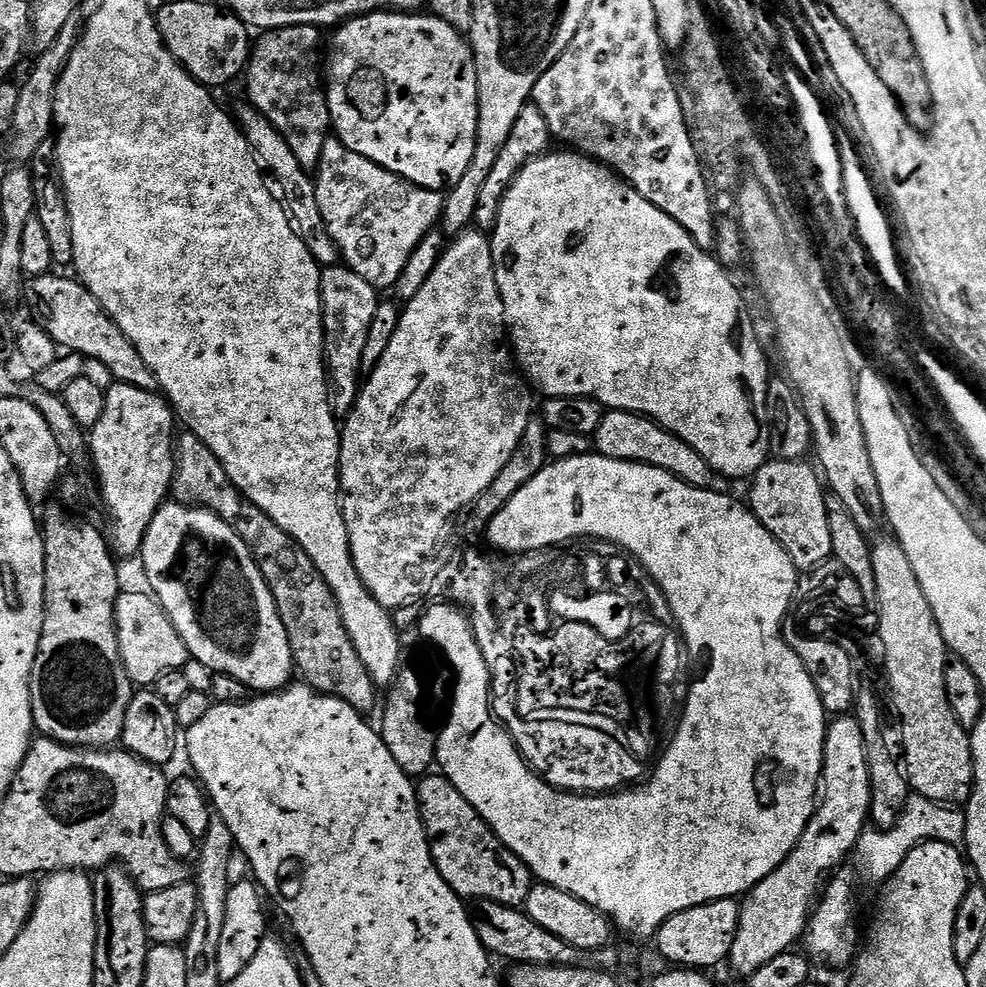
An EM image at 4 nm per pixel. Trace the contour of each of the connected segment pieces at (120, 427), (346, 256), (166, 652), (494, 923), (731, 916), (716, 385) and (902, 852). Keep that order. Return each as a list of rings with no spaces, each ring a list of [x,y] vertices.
[[[119,382],[113,383],[104,394],[102,418],[90,430],[90,456],[96,463],[96,476],[100,479],[100,496],[108,507],[112,521],[106,527],[106,539],[115,555],[135,557],[144,545],[146,530],[159,508],[164,507],[172,491],[172,481],[176,479],[176,448],[178,417],[171,404],[157,391],[138,390]]]
[[[335,138],[328,139],[322,150],[314,183],[322,222],[336,243],[340,260],[354,274],[358,274],[358,278],[366,278],[366,282],[378,290],[395,289],[402,270],[406,270],[406,262],[410,262],[410,254],[414,254],[418,242],[422,242],[422,238],[426,238],[426,234],[439,225],[440,217],[444,214],[444,196],[441,193],[419,188],[409,180],[395,176],[390,170],[354,154]]]
[[[124,590],[116,599],[118,650],[126,666],[126,674],[136,686],[155,685],[157,678],[162,674],[181,671],[190,659],[188,648],[182,642],[178,630],[174,630],[163,606],[155,596],[144,592]]]
[[[489,900],[479,901],[477,908],[480,909],[471,913],[472,925],[482,946],[493,957],[513,960],[511,963],[516,966],[532,964],[535,968],[575,968],[589,963],[589,953],[562,942],[562,938],[554,938],[550,930],[542,930],[542,926],[538,926],[538,922],[534,922],[534,918],[520,908],[495,904]]]
[[[735,899],[711,900],[690,910],[682,910],[670,918],[656,932],[654,937],[655,951],[669,965],[697,970],[713,970],[727,961],[738,934],[740,921],[740,904]]]
[[[575,150],[549,151],[536,160],[531,160],[518,174],[510,186],[500,207],[498,222],[490,233],[492,257],[500,297],[504,303],[504,318],[510,337],[510,347],[519,371],[533,385],[540,384],[545,397],[589,396],[605,409],[617,412],[636,412],[662,425],[667,432],[673,432],[678,439],[686,442],[711,466],[717,477],[729,476],[732,480],[744,480],[756,472],[770,459],[773,447],[772,430],[768,422],[770,401],[768,398],[768,360],[764,348],[756,337],[752,316],[736,289],[736,284],[727,276],[725,265],[716,259],[711,251],[699,248],[658,206],[646,202],[642,194],[633,190],[631,184],[620,179],[610,168],[604,167],[591,156],[582,156]]]
[[[909,795],[902,814],[893,828],[881,830],[875,826],[865,827],[858,838],[854,860],[860,863],[860,872],[872,884],[883,885],[906,862],[906,854],[927,840],[946,842],[957,846],[964,844],[966,815],[963,811],[947,804],[935,804],[924,796]]]

